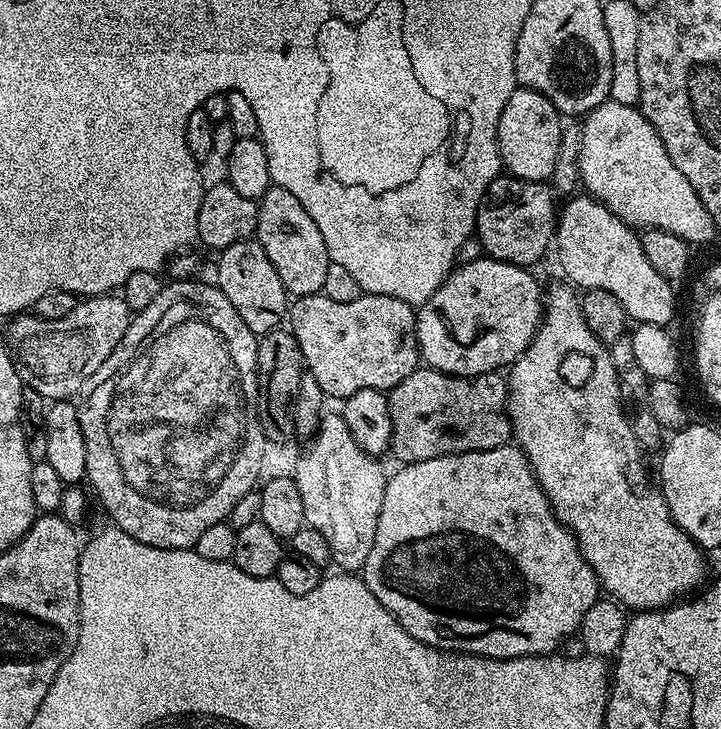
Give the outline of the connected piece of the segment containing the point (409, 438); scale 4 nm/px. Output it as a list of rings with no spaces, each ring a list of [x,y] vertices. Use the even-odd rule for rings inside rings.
[[[418,366],[398,386],[394,386],[387,393],[388,405],[390,406],[390,418],[392,419],[392,446],[391,455],[400,459],[401,465],[413,464],[414,462],[426,462],[426,458],[438,458],[439,456],[453,456],[459,452],[481,452],[482,450],[494,450],[513,439],[512,419],[508,417],[508,382],[499,371],[487,372],[481,376],[451,376],[445,372],[439,372],[427,366]]]

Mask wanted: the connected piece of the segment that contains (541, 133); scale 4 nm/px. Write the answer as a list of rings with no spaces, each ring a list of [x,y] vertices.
[[[517,87],[498,118],[498,146],[500,163],[511,175],[523,180],[543,180],[548,182],[554,174],[558,159],[562,129],[562,114],[538,90]]]

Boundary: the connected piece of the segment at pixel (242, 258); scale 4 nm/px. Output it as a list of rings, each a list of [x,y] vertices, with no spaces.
[[[254,238],[234,242],[234,246],[223,249],[219,253],[220,261],[216,264],[215,287],[238,310],[238,318],[246,322],[251,332],[263,334],[273,332],[285,323],[290,312],[290,297],[282,286],[282,278],[278,278],[278,270],[266,258],[266,250]]]

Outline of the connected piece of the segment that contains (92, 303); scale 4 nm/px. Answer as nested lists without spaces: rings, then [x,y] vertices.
[[[105,294],[81,299],[68,316],[43,320],[35,314],[21,314],[11,321],[6,333],[20,380],[42,394],[45,401],[55,402],[75,397],[84,391],[87,382],[106,362],[106,358],[122,342],[134,313],[126,306],[123,295]]]

